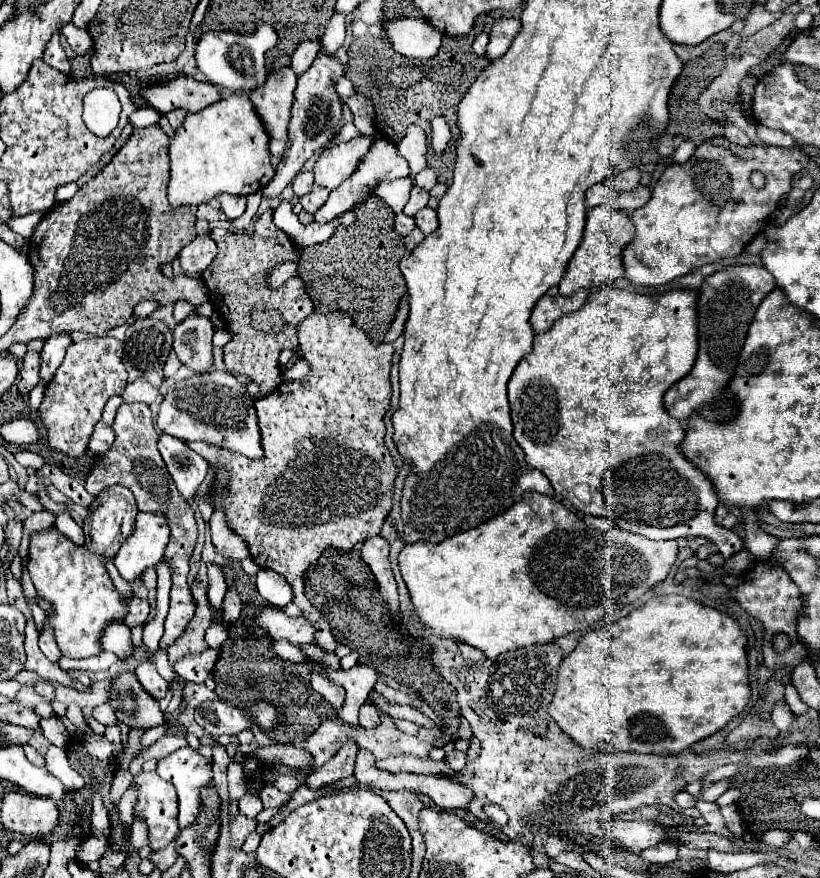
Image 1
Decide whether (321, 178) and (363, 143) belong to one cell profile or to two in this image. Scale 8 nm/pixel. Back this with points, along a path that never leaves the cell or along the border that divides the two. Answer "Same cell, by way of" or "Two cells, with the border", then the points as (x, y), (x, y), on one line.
Same cell, by way of (339, 163)

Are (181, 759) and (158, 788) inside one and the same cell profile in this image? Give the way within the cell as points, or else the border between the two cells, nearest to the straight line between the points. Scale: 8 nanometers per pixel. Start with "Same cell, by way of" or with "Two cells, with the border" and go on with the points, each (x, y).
Two cells, with the border (158, 760), (157, 773), (169, 781), (169, 783), (172, 783), (173, 787), (177, 789), (179, 829)

